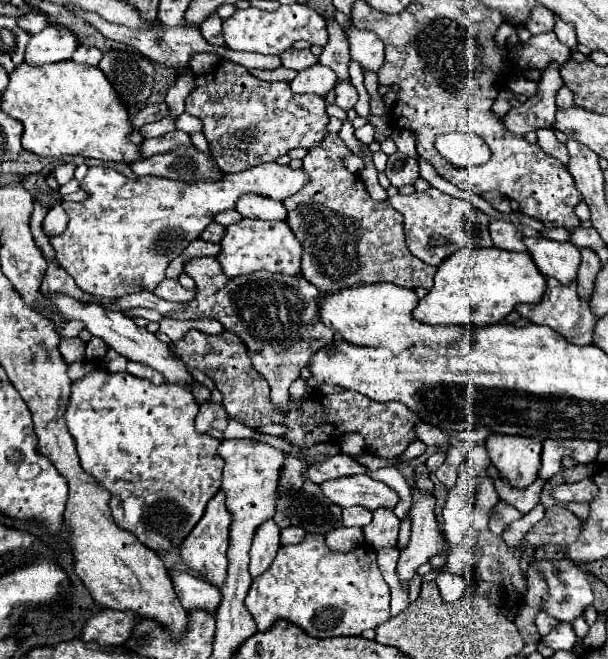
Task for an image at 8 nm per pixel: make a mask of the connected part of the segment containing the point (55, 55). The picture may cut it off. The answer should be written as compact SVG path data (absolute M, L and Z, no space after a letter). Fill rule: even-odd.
M47 26L39 34L33 34L25 48L25 62L31 66L43 66L51 62L69 60L77 48L77 38L63 26Z

